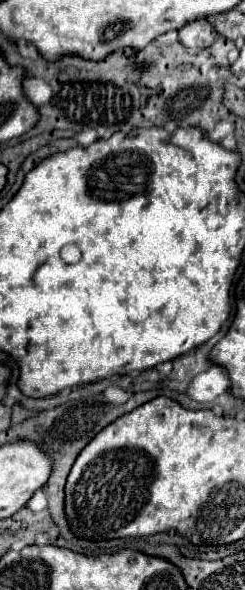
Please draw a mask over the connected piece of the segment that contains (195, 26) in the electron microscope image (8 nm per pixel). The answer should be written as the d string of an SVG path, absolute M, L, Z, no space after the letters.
M205 17L189 21L187 25L183 25L179 29L179 41L187 49L191 49L191 51L203 51L203 49L207 49L215 39L217 39L215 27Z

